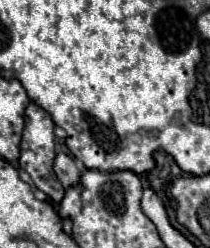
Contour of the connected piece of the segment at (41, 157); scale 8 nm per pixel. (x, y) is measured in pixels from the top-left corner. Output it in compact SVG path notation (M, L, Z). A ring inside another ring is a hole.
M29 104L25 110L25 130L23 130L23 140L21 140L21 158L19 158L19 166L33 178L35 186L39 190L43 190L51 202L59 204L63 200L65 188L61 186L61 182L57 180L55 172L53 172L53 160L55 160L55 132L53 132L55 124L51 120L51 116L39 108L37 104Z

